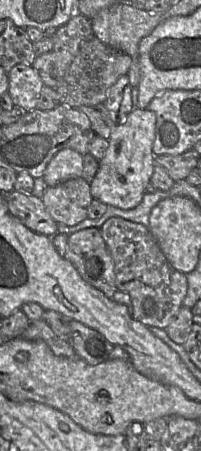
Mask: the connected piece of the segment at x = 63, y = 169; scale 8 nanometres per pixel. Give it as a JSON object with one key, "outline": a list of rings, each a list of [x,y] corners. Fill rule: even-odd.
{"outline":[[[62,149],[48,163],[43,180],[48,187],[66,180],[81,177],[83,172],[83,155],[73,149]]]}

